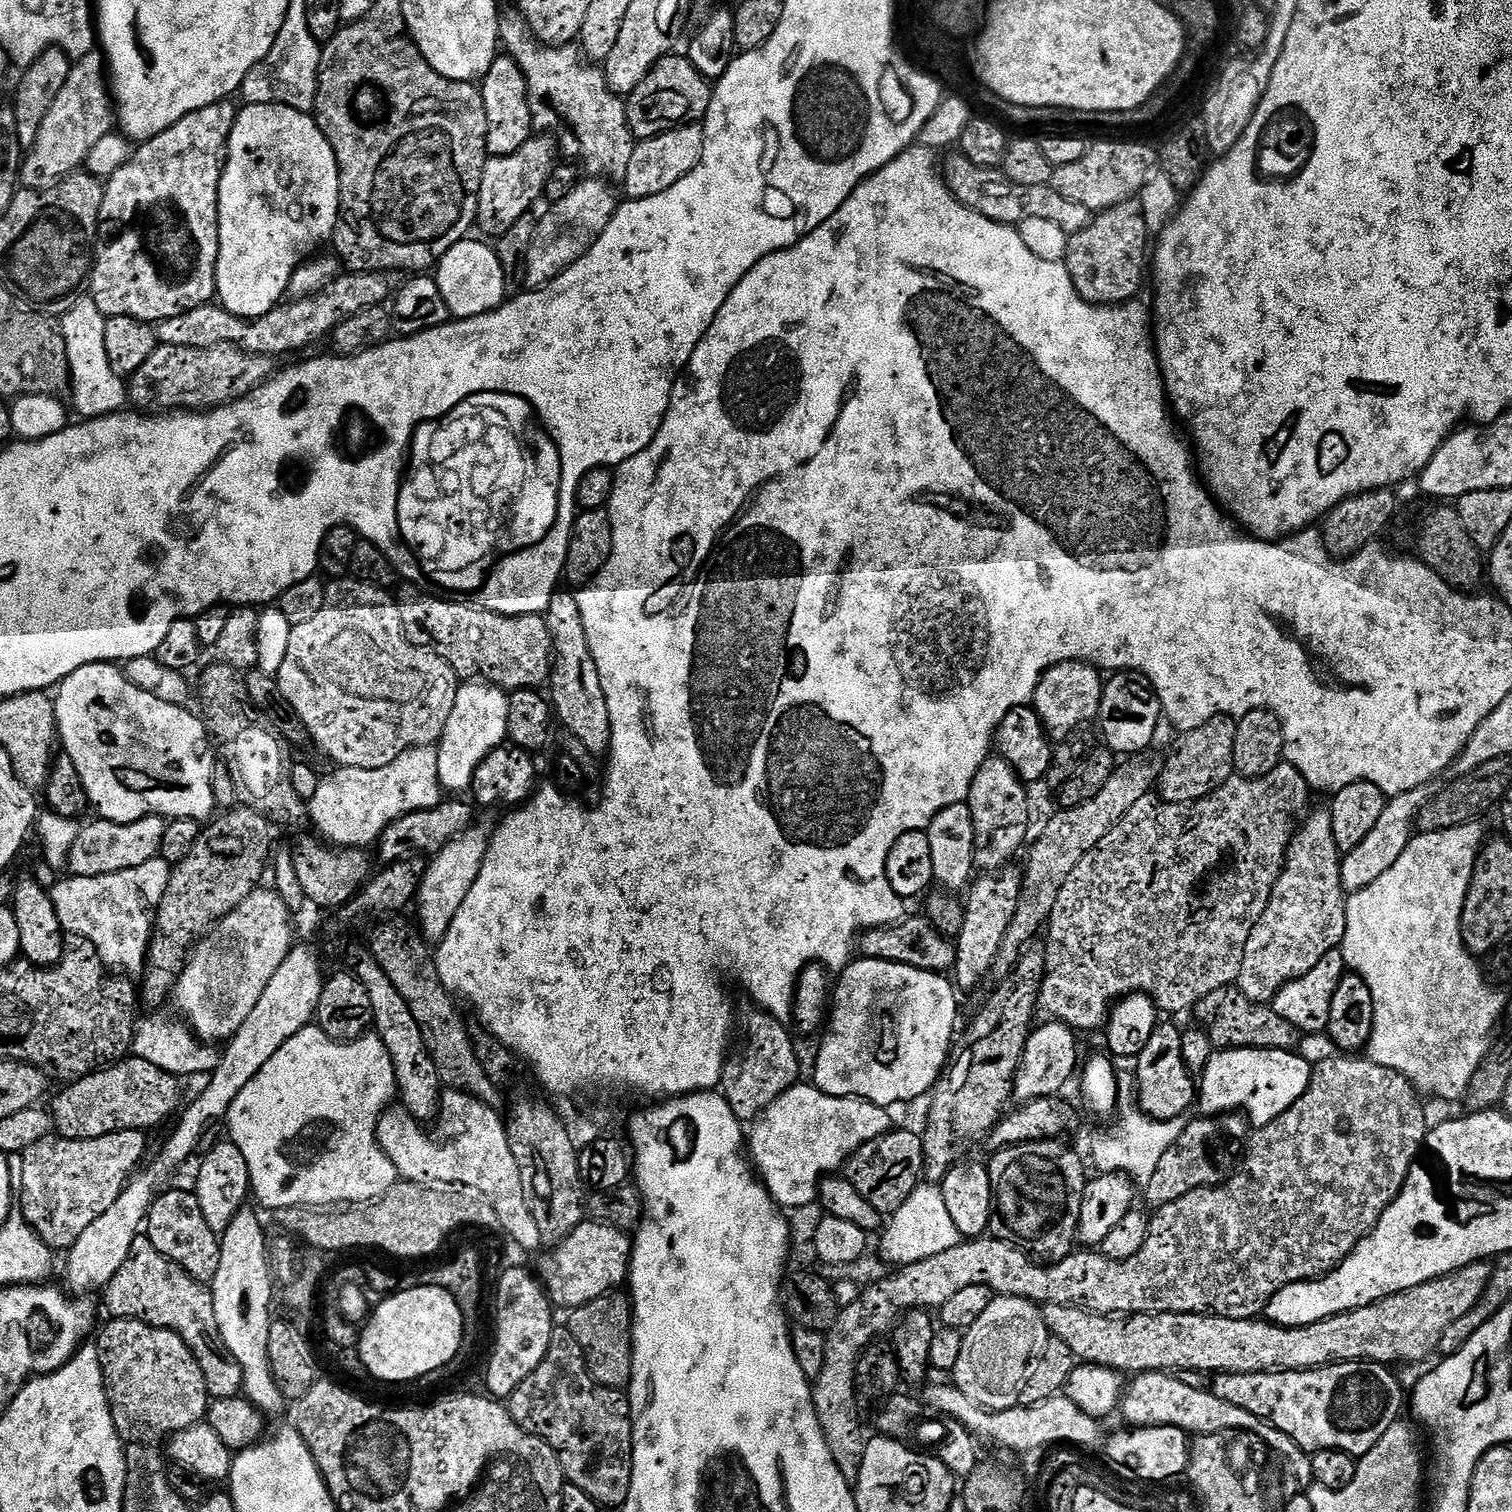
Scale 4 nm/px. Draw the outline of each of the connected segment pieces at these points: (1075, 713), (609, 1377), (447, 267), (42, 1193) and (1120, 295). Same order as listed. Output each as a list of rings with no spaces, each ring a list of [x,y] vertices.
[[[1067,660],[1045,672],[1036,688],[1034,707],[1049,733],[1072,734],[1083,729],[1080,728],[1083,724],[1088,724],[1091,720],[1093,723],[1099,717],[1105,685],[1099,675],[1101,673],[1093,665],[1086,664],[1083,660]]]
[[[609,1294],[581,1308],[571,1309],[567,1331],[582,1346],[588,1372],[597,1384],[617,1390],[627,1389],[632,1380],[632,1301],[627,1295]]]
[[[465,238],[450,246],[450,250],[446,250],[446,254],[434,268],[434,279],[438,290],[442,290],[446,306],[458,320],[493,312],[506,299],[504,275],[500,260],[496,257],[495,247],[491,243],[483,244],[480,240],[472,239]]]
[[[122,1129],[89,1140],[66,1140],[51,1134],[23,1151],[24,1165],[20,1168],[20,1176],[18,1172],[18,1208],[45,1244],[71,1246],[78,1242],[83,1231],[92,1232],[100,1224],[102,1214],[118,1201],[125,1185],[145,1163],[144,1151],[148,1148],[146,1136],[143,1131],[134,1129]]]
[[[1124,210],[1099,213],[1082,231],[1068,237],[1066,258],[1062,263],[1068,267],[1078,294],[1088,304],[1115,306],[1135,301],[1144,284],[1144,259],[1150,256],[1149,221],[1139,211],[1120,211]]]

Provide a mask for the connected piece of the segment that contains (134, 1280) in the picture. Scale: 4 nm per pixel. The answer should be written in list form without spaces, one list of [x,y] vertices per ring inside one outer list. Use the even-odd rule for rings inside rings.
[[[147,1235],[134,1238],[132,1249],[121,1269],[102,1289],[102,1304],[108,1316],[117,1320],[141,1320],[155,1328],[176,1332],[190,1346],[202,1366],[208,1395],[213,1401],[235,1400],[244,1387],[244,1371],[222,1342],[214,1314],[211,1291],[192,1279],[172,1260],[167,1260],[148,1241]]]

